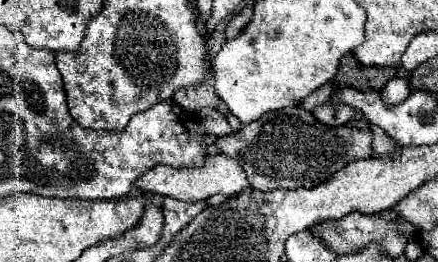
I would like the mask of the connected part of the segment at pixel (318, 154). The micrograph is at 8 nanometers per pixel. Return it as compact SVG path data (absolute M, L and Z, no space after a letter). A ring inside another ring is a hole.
M286 107L266 113L258 121L226 137L220 137L216 145L224 155L236 159L242 165L252 189L274 191L280 187L316 187L350 161L372 157L372 139L372 129L348 125L328 127L316 121L314 115L302 107Z

